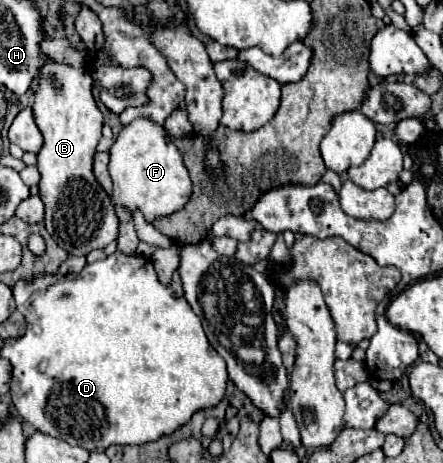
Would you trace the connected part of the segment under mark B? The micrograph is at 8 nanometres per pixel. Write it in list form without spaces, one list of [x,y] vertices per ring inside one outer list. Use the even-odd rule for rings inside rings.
[[[50,63],[42,69],[42,79],[36,89],[34,99],[34,119],[44,135],[44,147],[38,153],[38,171],[40,171],[40,199],[44,201],[46,213],[44,213],[44,227],[50,233],[50,237],[68,251],[68,255],[88,255],[92,249],[102,249],[110,241],[118,237],[118,219],[114,215],[112,199],[104,193],[104,189],[98,185],[94,173],[92,173],[92,159],[96,153],[96,145],[102,137],[102,113],[98,111],[94,97],[92,97],[92,77],[86,69],[74,69],[60,63]],[[48,73],[54,73],[58,77],[60,89],[54,89]]]

